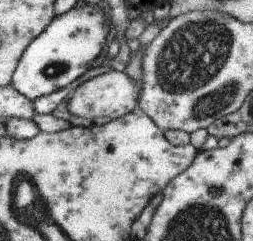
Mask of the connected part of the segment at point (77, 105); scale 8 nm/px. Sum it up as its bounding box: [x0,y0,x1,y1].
[67,70,141,119]

